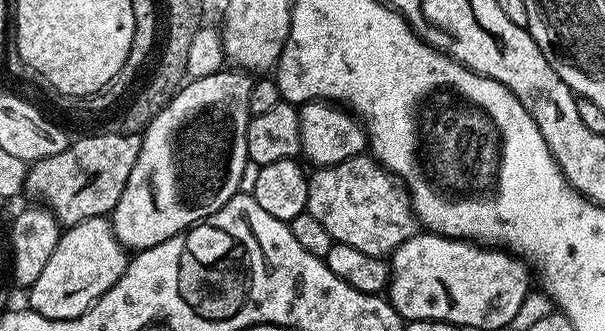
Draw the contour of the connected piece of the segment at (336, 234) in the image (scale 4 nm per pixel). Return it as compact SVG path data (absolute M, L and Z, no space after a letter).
M368 154L334 166L316 168L308 176L306 211L322 222L333 242L354 246L354 250L362 250L371 256L387 257L418 231L408 189Z

